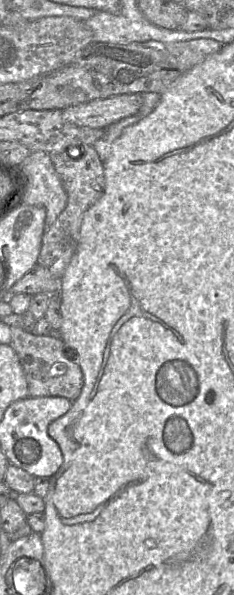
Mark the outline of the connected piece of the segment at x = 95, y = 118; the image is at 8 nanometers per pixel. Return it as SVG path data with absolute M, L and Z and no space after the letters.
M123 94L67 107L62 110L62 118L77 126L105 129L136 114L141 105L142 94Z

